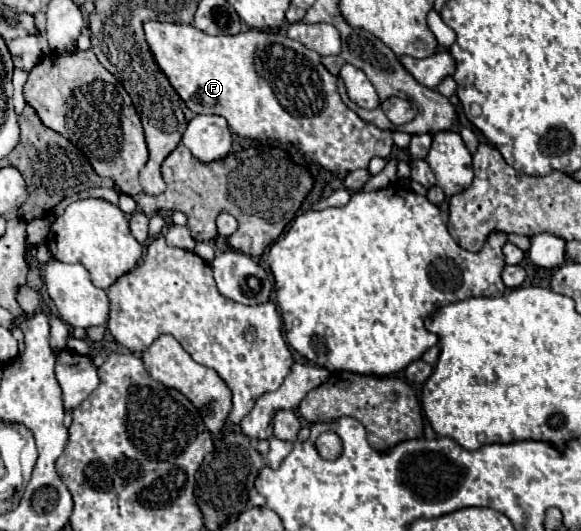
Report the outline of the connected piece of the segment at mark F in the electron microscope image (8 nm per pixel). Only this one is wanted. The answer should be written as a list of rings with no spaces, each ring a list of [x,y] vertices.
[[[144,23],[146,39],[150,51],[170,79],[176,93],[188,105],[192,113],[200,115],[220,115],[228,121],[232,133],[242,139],[260,141],[266,139],[270,143],[294,145],[304,161],[318,165],[320,169],[328,169],[332,173],[350,173],[354,169],[366,169],[372,157],[386,159],[392,153],[394,141],[392,131],[384,131],[374,127],[372,123],[362,121],[352,109],[344,105],[340,99],[336,77],[326,71],[316,51],[306,49],[298,41],[278,33],[278,31],[244,31],[238,35],[208,35],[198,31],[192,25],[176,25],[176,23]]]

